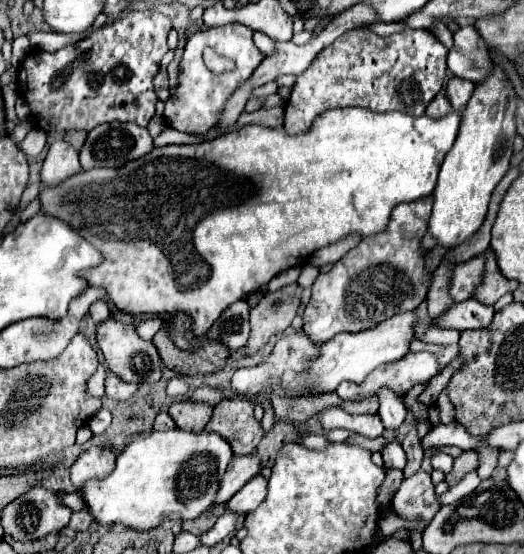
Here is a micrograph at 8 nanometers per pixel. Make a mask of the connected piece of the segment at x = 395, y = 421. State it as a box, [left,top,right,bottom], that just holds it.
[378,388,406,430]

